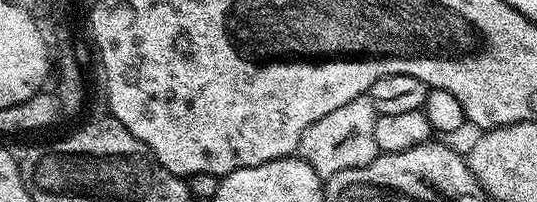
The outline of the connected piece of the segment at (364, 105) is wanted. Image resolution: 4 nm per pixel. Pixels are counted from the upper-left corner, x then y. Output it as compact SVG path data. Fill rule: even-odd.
M369 95L352 98L352 102L344 102L344 106L332 110L332 114L324 114L320 122L312 122L312 126L304 130L304 138L300 138L298 143L297 155L323 178L340 174L340 170L368 166L380 154L376 146L378 118L379 114Z

